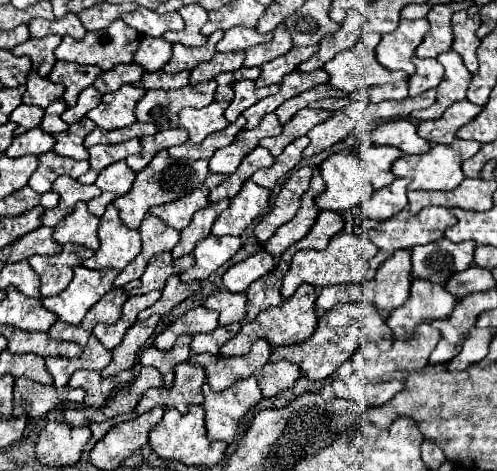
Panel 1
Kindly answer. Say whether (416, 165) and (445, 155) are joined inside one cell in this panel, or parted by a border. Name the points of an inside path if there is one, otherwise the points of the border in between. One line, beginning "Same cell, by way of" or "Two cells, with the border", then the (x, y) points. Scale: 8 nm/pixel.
Same cell, by way of (436, 167)

